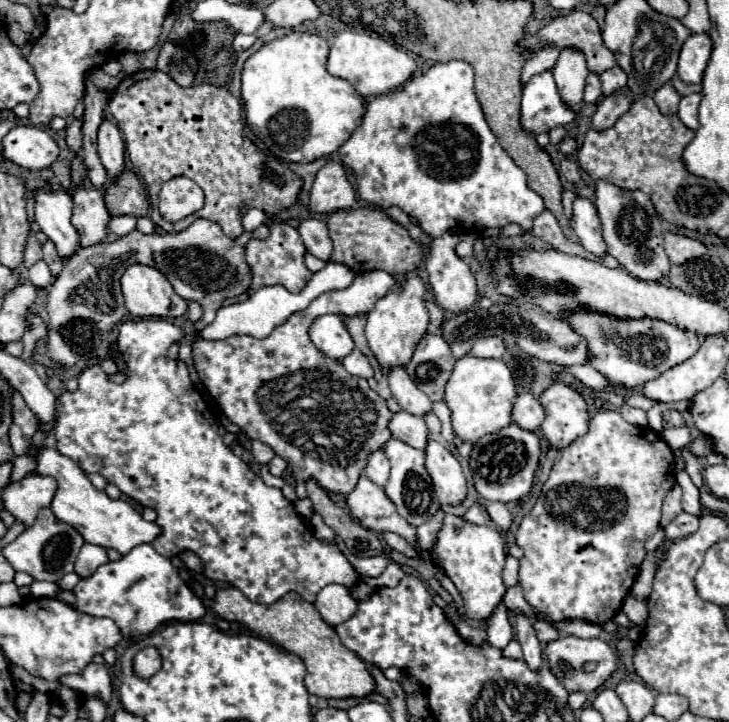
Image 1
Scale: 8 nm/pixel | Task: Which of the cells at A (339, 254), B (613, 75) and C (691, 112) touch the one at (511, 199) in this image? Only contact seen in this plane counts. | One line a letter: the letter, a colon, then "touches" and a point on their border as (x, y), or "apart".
A: touches (376, 207)
B: apart
C: apart

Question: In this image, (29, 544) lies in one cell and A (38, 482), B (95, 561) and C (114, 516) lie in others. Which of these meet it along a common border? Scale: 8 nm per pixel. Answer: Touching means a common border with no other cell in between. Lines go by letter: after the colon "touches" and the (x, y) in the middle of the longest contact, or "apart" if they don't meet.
A: touches (36, 515)
B: touches (77, 556)
C: touches (68, 523)

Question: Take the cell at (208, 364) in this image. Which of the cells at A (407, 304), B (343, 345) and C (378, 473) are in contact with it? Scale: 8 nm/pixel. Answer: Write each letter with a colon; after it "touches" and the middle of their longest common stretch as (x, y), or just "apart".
A: touches (381, 297)
B: touches (313, 341)
C: touches (369, 457)

